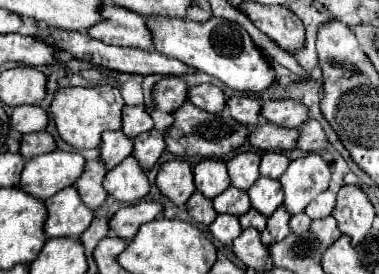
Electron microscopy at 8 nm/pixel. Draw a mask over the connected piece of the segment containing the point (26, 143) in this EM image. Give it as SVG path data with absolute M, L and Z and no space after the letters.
M33 132L33 134L25 134L21 138L19 154L23 156L23 160L31 160L31 158L35 158L39 154L47 154L51 150L55 150L55 140L47 132Z

